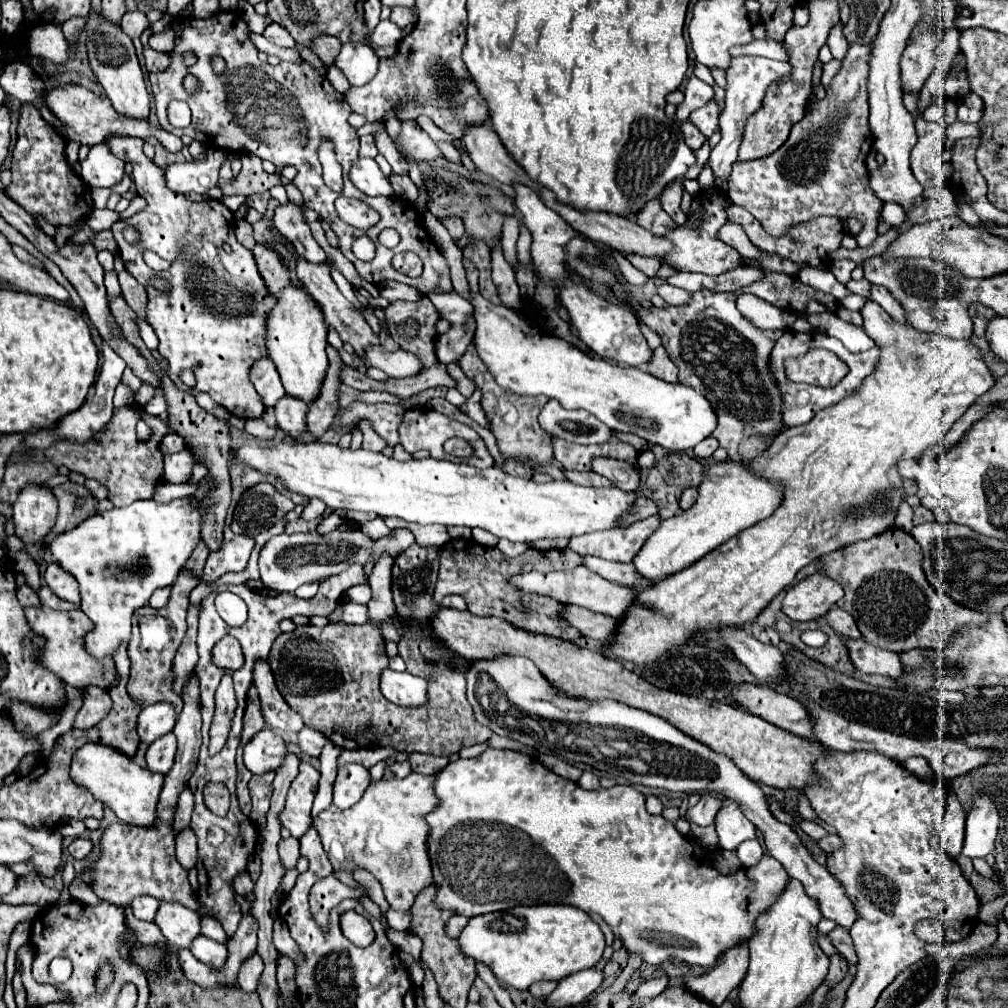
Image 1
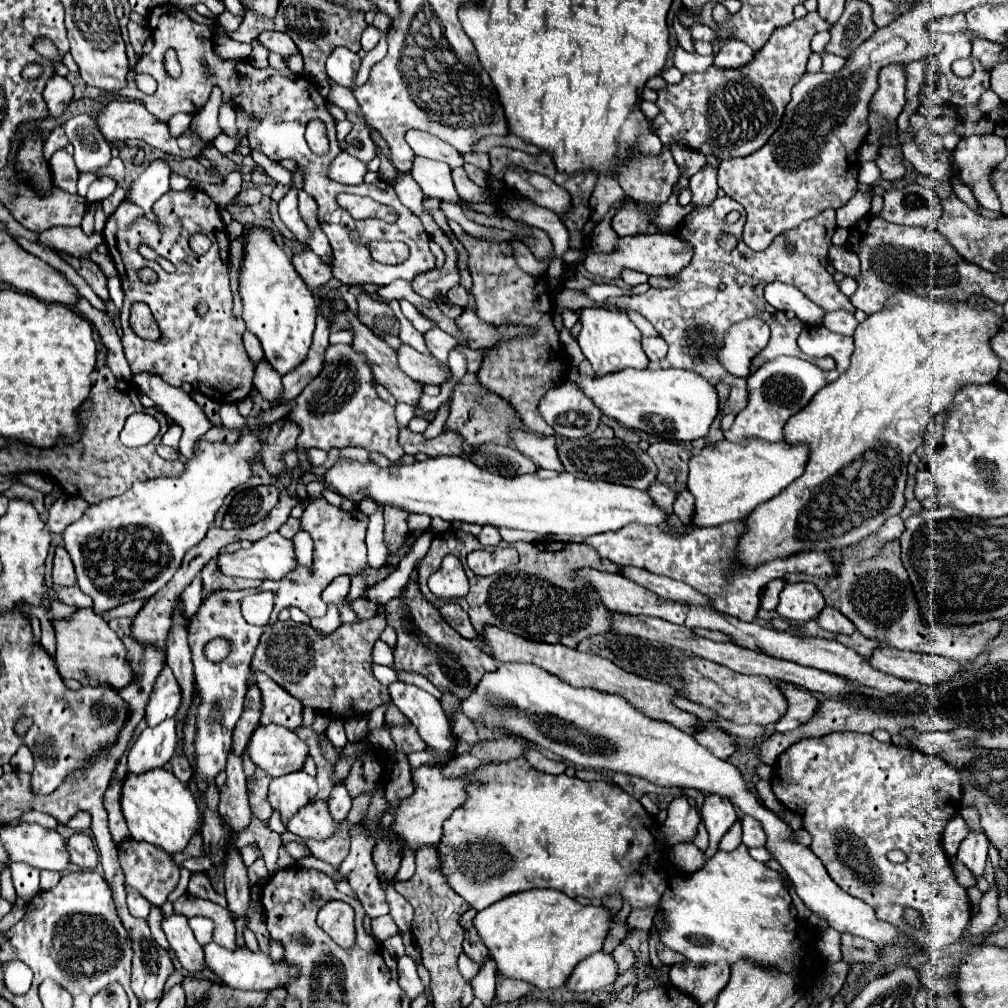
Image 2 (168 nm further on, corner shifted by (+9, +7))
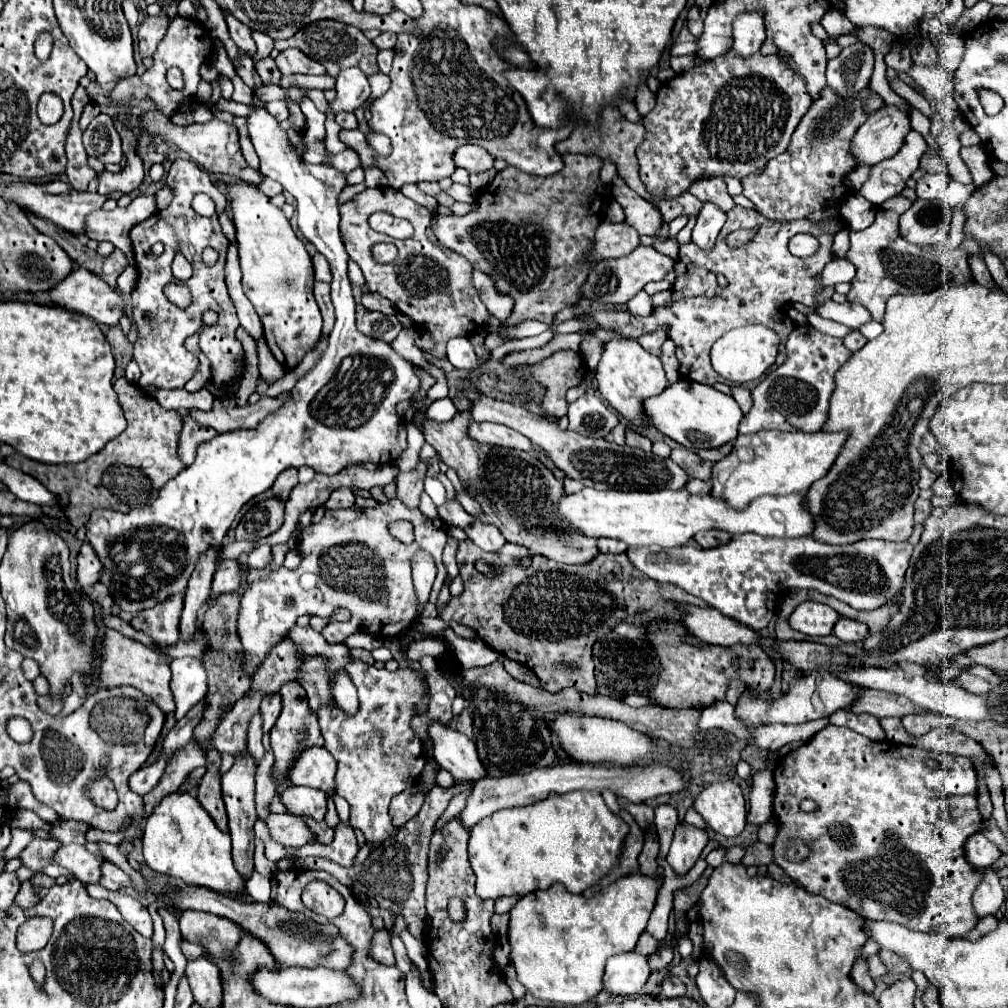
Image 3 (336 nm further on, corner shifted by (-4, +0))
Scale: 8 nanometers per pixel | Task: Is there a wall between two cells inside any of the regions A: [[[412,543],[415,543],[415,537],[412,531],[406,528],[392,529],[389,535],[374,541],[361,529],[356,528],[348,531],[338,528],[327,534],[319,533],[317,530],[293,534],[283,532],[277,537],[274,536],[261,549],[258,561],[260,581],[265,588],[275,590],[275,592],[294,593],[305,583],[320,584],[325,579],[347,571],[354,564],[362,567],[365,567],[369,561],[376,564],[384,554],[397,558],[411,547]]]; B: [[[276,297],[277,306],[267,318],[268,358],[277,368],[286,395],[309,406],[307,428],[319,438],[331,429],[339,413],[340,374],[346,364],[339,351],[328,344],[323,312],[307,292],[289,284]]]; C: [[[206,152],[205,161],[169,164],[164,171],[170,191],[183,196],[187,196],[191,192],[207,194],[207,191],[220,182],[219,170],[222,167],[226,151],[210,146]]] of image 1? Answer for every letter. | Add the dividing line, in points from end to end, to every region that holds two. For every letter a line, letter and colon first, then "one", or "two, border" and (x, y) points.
A: one
B: two, border (328, 344), (325, 348), (328, 361), (326, 373), (318, 396), (309, 406)
C: one

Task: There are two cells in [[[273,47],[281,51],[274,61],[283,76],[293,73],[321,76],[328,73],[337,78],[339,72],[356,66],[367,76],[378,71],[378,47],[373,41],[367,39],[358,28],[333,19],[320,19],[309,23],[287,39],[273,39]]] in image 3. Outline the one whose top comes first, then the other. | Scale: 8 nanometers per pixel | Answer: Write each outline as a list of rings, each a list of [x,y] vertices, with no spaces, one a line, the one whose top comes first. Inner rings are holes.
[[[320,19],[309,23],[287,39],[273,39],[273,47],[279,51],[284,51],[289,47],[300,49],[304,55],[321,63],[327,73],[334,78],[337,78],[339,72],[347,70],[349,67],[360,67],[367,76],[378,71],[378,47],[373,44],[373,41],[367,39],[363,31],[358,28],[333,19]]]
[[[293,47],[281,51],[274,61],[283,76],[293,73],[314,76],[327,74],[325,67],[321,63],[310,59],[303,54],[303,51]]]

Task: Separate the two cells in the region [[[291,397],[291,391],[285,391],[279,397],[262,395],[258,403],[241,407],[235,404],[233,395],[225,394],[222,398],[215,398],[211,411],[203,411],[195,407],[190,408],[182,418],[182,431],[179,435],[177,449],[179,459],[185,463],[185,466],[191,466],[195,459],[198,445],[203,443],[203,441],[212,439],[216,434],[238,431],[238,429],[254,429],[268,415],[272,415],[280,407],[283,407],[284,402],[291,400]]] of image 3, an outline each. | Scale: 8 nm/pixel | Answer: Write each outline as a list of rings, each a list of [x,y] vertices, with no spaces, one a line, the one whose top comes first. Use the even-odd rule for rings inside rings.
[[[285,391],[279,397],[262,395],[258,403],[241,407],[235,404],[233,395],[225,394],[222,398],[215,398],[211,411],[193,407],[186,411],[186,415],[198,425],[215,430],[216,434],[238,431],[238,429],[254,429],[268,415],[283,407],[284,402],[291,400],[291,397],[291,391]]]
[[[183,415],[182,431],[178,439],[177,454],[185,466],[191,466],[196,456],[198,445],[212,439],[216,435],[215,430],[210,427],[198,425],[196,421]]]

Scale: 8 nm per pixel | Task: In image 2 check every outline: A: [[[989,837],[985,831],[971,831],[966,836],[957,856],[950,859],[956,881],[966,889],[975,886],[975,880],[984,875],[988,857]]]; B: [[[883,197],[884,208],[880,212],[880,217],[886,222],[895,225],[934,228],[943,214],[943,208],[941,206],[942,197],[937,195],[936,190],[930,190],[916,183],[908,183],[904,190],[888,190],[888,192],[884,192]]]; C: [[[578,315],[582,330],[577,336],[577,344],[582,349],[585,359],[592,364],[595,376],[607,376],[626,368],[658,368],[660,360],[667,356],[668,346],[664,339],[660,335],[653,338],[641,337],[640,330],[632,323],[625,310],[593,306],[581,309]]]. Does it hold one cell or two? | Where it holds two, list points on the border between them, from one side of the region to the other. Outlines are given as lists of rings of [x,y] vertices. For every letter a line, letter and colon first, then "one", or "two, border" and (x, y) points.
A: two, border (954, 857), (965, 865), (975, 879)
B: one
C: two, border (641, 337), (641, 350), (650, 365)

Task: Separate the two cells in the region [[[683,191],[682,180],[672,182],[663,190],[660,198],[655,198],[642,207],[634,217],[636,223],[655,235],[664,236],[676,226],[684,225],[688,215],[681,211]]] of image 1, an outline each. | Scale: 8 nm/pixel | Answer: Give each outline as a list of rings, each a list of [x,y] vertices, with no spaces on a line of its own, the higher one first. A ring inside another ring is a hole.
[[[675,180],[670,186],[666,187],[666,190],[663,190],[663,194],[660,194],[661,205],[665,212],[669,214],[669,217],[676,223],[676,226],[684,225],[688,218],[688,215],[681,211],[683,191],[682,180]]]
[[[660,198],[648,202],[634,218],[640,227],[647,228],[648,231],[655,233],[655,235],[667,236],[669,231],[676,228],[676,223],[663,209]]]

